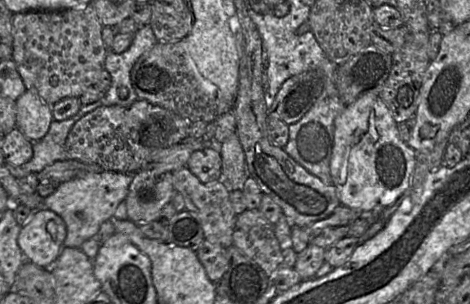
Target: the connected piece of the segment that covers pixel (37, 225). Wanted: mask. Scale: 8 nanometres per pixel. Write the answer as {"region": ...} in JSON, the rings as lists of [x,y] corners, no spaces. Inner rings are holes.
{"region":[[[42,207],[35,210],[21,227],[17,243],[26,260],[45,267],[56,261],[64,247],[65,238],[64,220],[55,212]]]}

